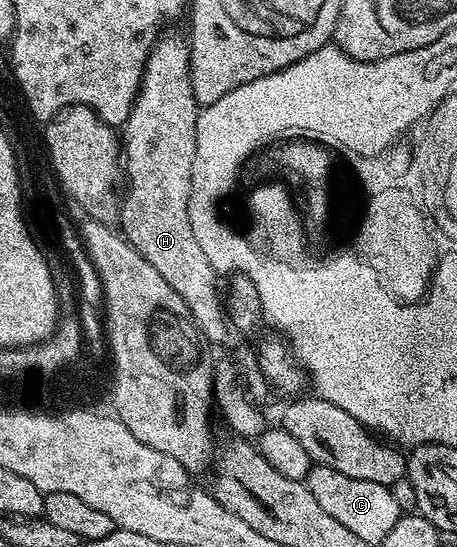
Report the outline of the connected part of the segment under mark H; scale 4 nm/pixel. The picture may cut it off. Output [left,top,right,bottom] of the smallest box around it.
[119,34,219,291]

